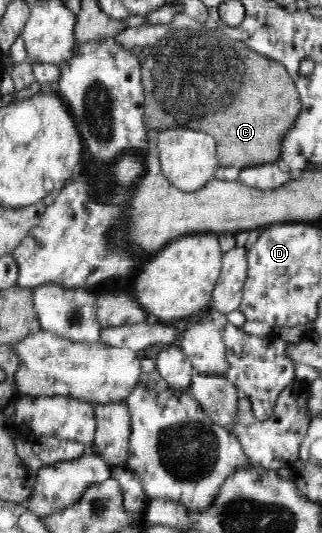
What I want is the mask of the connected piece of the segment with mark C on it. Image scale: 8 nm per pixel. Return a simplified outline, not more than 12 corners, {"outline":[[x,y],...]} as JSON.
{"outline":[[219,29],[141,61],[147,128],[214,133],[220,166],[278,161],[285,65]]}

